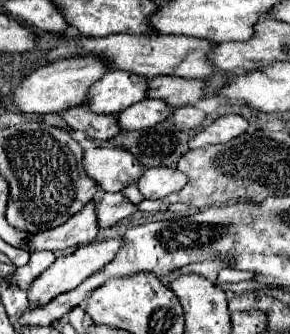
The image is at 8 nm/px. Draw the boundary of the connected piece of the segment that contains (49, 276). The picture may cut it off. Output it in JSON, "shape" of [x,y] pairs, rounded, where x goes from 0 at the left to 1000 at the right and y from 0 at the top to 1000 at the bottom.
{"shape":[[[417,716],[321,722],[321,728],[300,728],[300,734],[272,734],[272,740],[259,746],[259,757],[245,757],[245,763],[231,763],[231,769],[190,775],[190,787],[183,787],[162,811],[148,811],[148,817],[93,859],[100,931],[107,931],[107,925],[128,925],[128,919],[148,919],[148,913],[162,913],[169,901],[183,901],[197,883],[259,865],[259,859],[266,859],[272,847],[286,847],[307,823],[321,823],[328,811],[355,805],[355,799],[397,769],[397,757],[410,751],[410,740],[417,740]]]}

